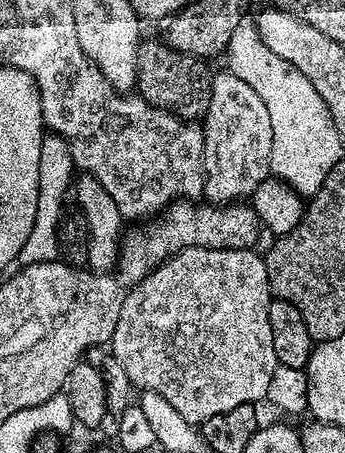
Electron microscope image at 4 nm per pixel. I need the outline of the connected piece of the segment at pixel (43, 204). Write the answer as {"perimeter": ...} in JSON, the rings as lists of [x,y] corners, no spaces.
{"perimeter":[[[48,133],[41,144],[41,164],[37,172],[37,216],[33,216],[33,232],[29,232],[29,240],[25,240],[18,257],[23,266],[53,262],[60,257],[57,228],[65,213],[63,201],[72,193],[76,174],[70,144],[64,142],[58,134]]]}

